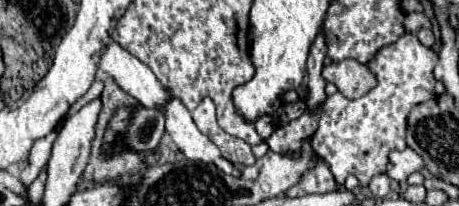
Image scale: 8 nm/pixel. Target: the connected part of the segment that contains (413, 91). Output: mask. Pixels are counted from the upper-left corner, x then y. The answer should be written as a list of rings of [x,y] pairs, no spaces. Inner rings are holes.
[[[405,33],[395,43],[381,47],[375,57],[367,61],[367,67],[377,77],[377,85],[369,93],[359,99],[347,99],[341,97],[341,93],[327,97],[323,103],[319,129],[315,131],[311,145],[315,153],[329,165],[339,185],[343,185],[349,175],[355,175],[359,185],[367,185],[371,177],[387,171],[389,153],[393,149],[403,151],[407,147],[405,131],[409,111],[435,95],[435,63],[437,53],[429,47],[423,47],[415,33]]]

